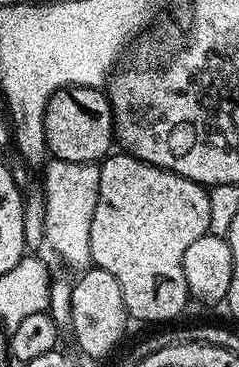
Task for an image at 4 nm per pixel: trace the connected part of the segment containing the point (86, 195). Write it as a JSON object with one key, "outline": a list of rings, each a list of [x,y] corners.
{"outline":[[[53,158],[43,168],[42,212],[44,211],[44,239],[64,263],[84,269],[92,263],[90,253],[90,221],[98,201],[100,167],[96,163],[79,163]]]}

